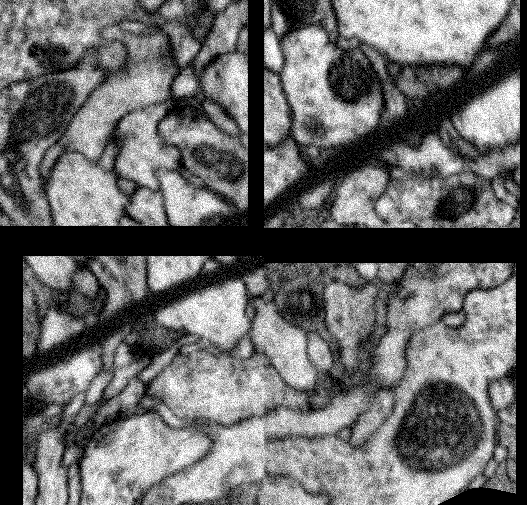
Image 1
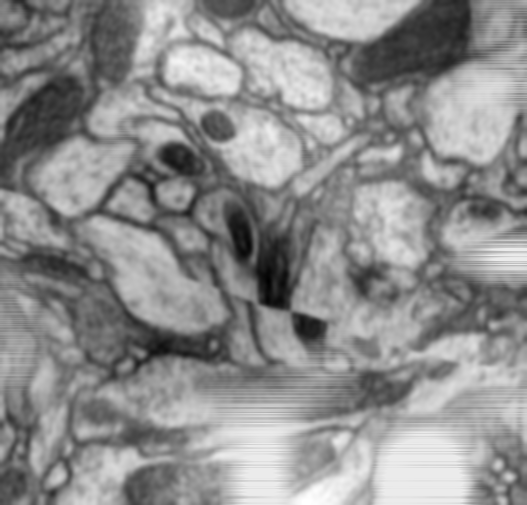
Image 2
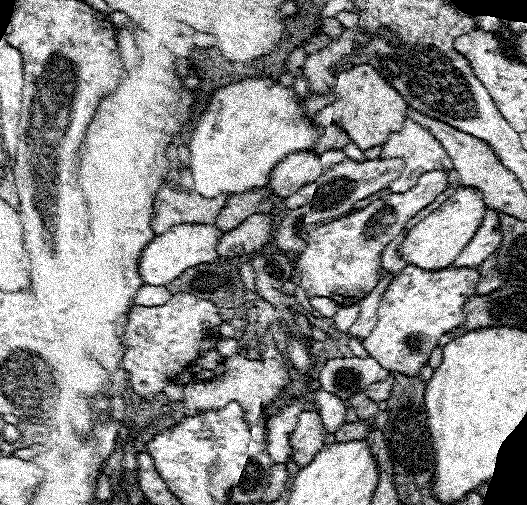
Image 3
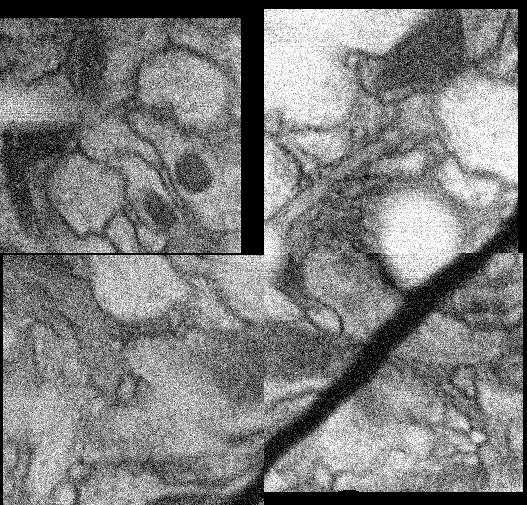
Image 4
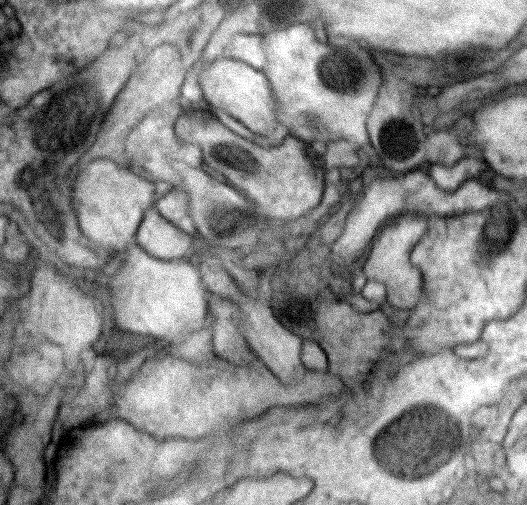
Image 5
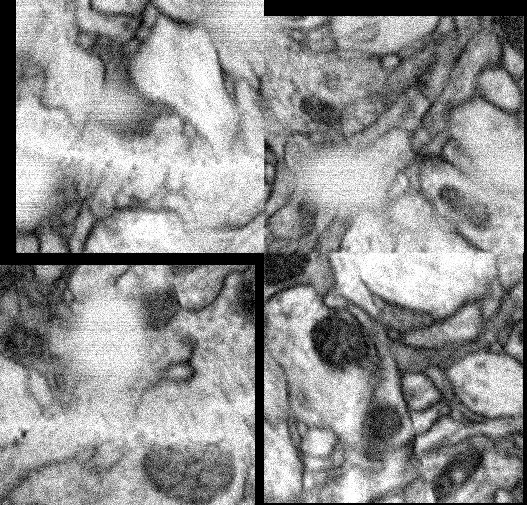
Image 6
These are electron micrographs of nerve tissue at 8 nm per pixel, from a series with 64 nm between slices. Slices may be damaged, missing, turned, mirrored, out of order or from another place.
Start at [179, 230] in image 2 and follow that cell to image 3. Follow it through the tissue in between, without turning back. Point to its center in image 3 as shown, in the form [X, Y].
[238, 207]

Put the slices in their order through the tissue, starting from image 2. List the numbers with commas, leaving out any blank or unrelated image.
2, 4, 3, 5, 1, 6

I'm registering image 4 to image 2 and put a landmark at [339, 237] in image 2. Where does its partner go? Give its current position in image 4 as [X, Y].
[350, 242]

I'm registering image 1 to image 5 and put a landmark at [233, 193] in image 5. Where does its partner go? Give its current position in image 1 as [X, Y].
[209, 196]

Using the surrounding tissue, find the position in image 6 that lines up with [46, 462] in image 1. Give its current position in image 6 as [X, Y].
[48, 228]

